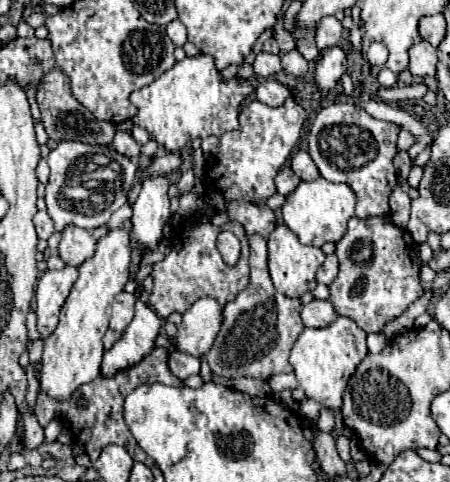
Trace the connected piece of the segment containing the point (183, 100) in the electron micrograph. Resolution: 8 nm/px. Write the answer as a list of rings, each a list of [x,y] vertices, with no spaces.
[[[200,54],[200,56],[194,56],[194,58],[186,58],[182,62],[176,62],[172,70],[164,72],[152,84],[148,84],[140,90],[134,90],[130,94],[130,102],[138,108],[138,114],[132,120],[134,120],[136,126],[148,130],[152,140],[162,144],[168,152],[180,152],[196,136],[200,136],[200,138],[206,138],[206,136],[212,136],[212,134],[222,136],[224,132],[236,130],[240,126],[238,124],[240,104],[252,92],[254,92],[254,88],[248,80],[222,80],[220,72],[214,66],[214,60],[210,56]]]

